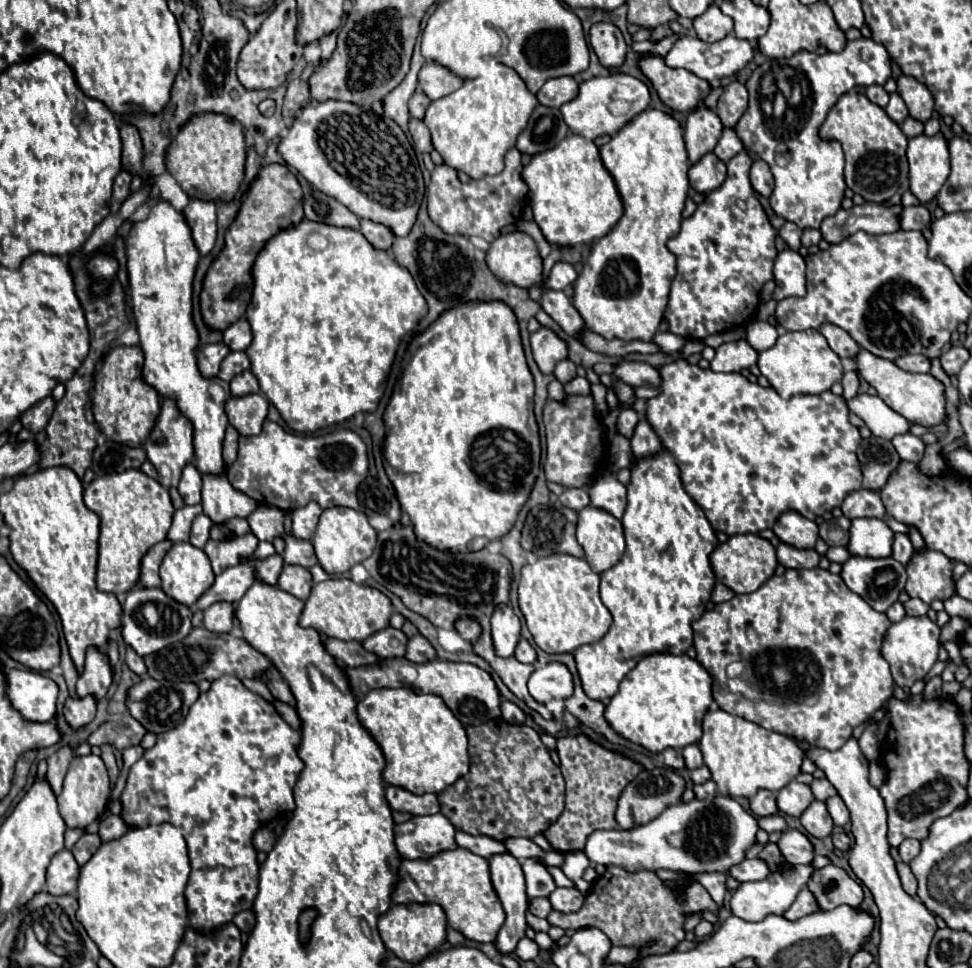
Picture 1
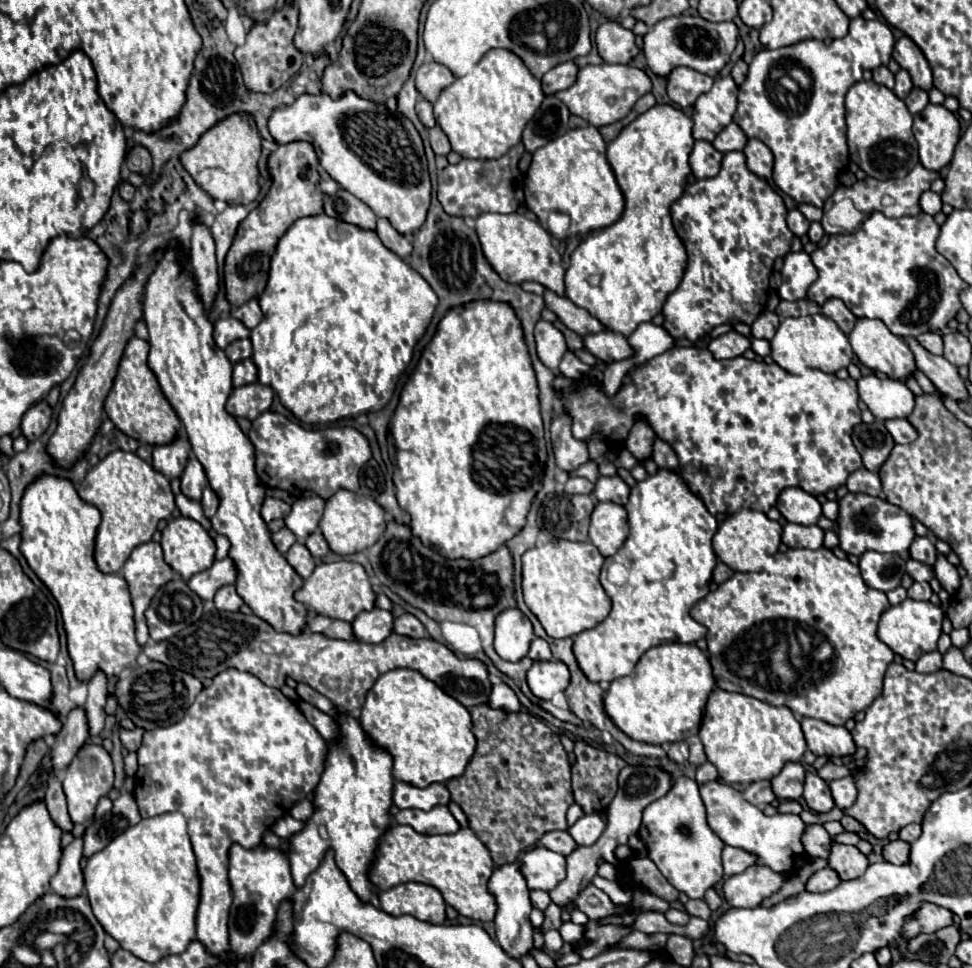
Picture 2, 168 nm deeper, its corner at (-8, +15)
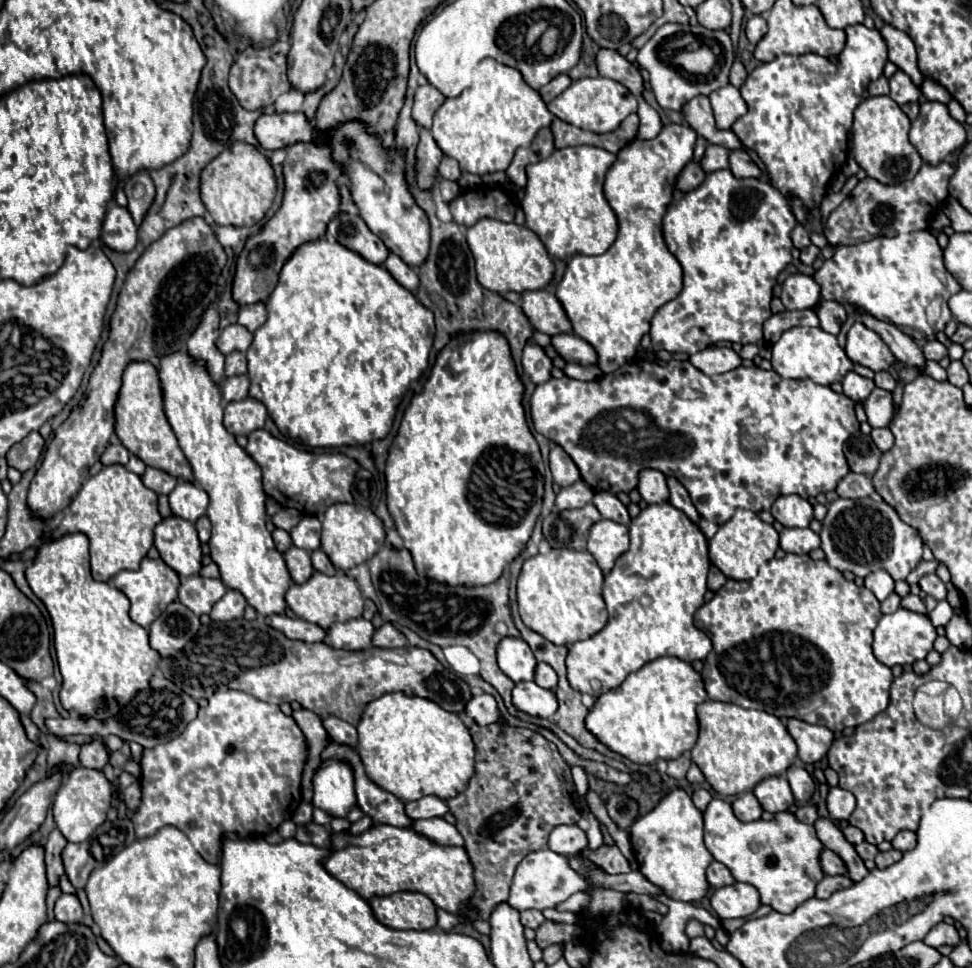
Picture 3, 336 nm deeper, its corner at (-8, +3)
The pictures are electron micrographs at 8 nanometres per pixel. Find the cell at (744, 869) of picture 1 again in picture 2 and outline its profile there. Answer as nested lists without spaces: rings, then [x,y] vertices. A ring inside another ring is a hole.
[[[725,846],[721,858],[723,858],[723,870],[727,876],[741,874],[745,872],[745,868],[755,864],[755,856],[751,856],[751,852],[743,852],[741,848],[731,848],[731,846]]]

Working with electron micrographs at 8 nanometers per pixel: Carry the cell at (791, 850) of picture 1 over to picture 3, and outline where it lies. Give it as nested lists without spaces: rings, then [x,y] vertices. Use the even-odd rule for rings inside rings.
[[[823,850],[821,866],[823,866],[825,874],[845,874],[847,872],[847,866],[843,864],[843,860],[831,850]]]

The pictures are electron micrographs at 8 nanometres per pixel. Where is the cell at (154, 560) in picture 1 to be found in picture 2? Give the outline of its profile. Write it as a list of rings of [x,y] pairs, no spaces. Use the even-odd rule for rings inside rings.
[[[147,542],[137,546],[127,564],[123,566],[123,576],[131,590],[131,600],[135,608],[135,636],[139,646],[145,646],[149,640],[145,624],[145,608],[153,594],[173,578],[173,570],[163,560],[163,550],[159,542]]]

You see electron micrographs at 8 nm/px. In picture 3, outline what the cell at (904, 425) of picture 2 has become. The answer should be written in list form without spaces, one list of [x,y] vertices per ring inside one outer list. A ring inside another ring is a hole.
[[[873,428],[871,438],[881,452],[887,452],[893,446],[893,434],[889,428]]]

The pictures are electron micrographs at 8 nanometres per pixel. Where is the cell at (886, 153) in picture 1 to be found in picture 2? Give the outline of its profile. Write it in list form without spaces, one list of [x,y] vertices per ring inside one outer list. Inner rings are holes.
[[[861,80],[849,88],[845,96],[845,110],[851,162],[855,162],[867,176],[875,180],[907,176],[911,168],[919,162],[919,156],[917,142],[911,132],[913,116],[909,114],[905,102],[899,100],[893,90],[875,82]]]

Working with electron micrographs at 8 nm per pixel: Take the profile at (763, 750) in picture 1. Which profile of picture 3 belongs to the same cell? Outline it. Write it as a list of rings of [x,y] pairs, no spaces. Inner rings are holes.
[[[705,700],[697,708],[697,718],[699,718],[701,728],[699,728],[697,744],[691,750],[691,760],[699,766],[705,780],[711,784],[711,788],[721,796],[743,794],[743,792],[751,790],[763,778],[783,774],[797,760],[797,746],[795,746],[793,738],[789,736],[785,724],[777,716],[771,716],[763,710],[749,710],[749,708],[743,708],[737,704],[729,704],[729,702]]]

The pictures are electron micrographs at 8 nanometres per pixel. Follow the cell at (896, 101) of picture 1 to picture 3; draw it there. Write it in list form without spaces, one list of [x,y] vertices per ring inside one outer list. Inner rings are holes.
[[[897,70],[891,78],[889,78],[889,86],[891,86],[891,98],[903,106],[907,102],[919,102],[923,92],[919,86],[913,84],[913,80],[903,72],[903,70]]]

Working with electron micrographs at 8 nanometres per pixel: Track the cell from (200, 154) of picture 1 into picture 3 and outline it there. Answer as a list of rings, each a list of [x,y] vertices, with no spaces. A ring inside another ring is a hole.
[[[235,142],[207,164],[201,176],[201,200],[219,226],[253,226],[265,218],[277,192],[269,160],[251,144]]]

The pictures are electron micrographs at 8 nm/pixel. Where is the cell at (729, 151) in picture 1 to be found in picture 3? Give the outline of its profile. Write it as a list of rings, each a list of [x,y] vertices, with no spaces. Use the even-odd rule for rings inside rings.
[[[709,146],[705,150],[705,156],[701,160],[701,168],[705,170],[705,174],[715,172],[715,170],[723,170],[729,168],[729,150],[723,146]]]

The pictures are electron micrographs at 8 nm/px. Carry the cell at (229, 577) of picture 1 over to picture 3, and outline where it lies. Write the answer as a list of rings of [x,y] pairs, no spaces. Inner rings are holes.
[[[195,574],[195,576],[181,578],[179,600],[187,608],[191,608],[191,612],[201,616],[201,614],[209,614],[213,604],[217,600],[221,600],[225,592],[227,592],[227,588],[223,586],[221,580],[203,578],[201,574]]]

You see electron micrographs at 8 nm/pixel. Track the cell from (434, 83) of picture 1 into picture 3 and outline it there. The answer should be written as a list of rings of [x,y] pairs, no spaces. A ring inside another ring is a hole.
[[[431,84],[427,86],[419,86],[417,92],[415,92],[415,104],[413,104],[413,120],[431,130],[431,120],[433,120],[433,114],[437,112],[437,108],[445,102],[445,96],[433,88]]]

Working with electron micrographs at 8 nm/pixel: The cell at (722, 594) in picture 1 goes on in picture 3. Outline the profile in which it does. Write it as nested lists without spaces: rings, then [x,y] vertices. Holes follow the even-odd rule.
[[[711,566],[711,568],[709,568],[709,576],[707,576],[707,588],[709,588],[711,592],[717,592],[725,582],[727,582],[725,574],[723,574],[719,568]]]

